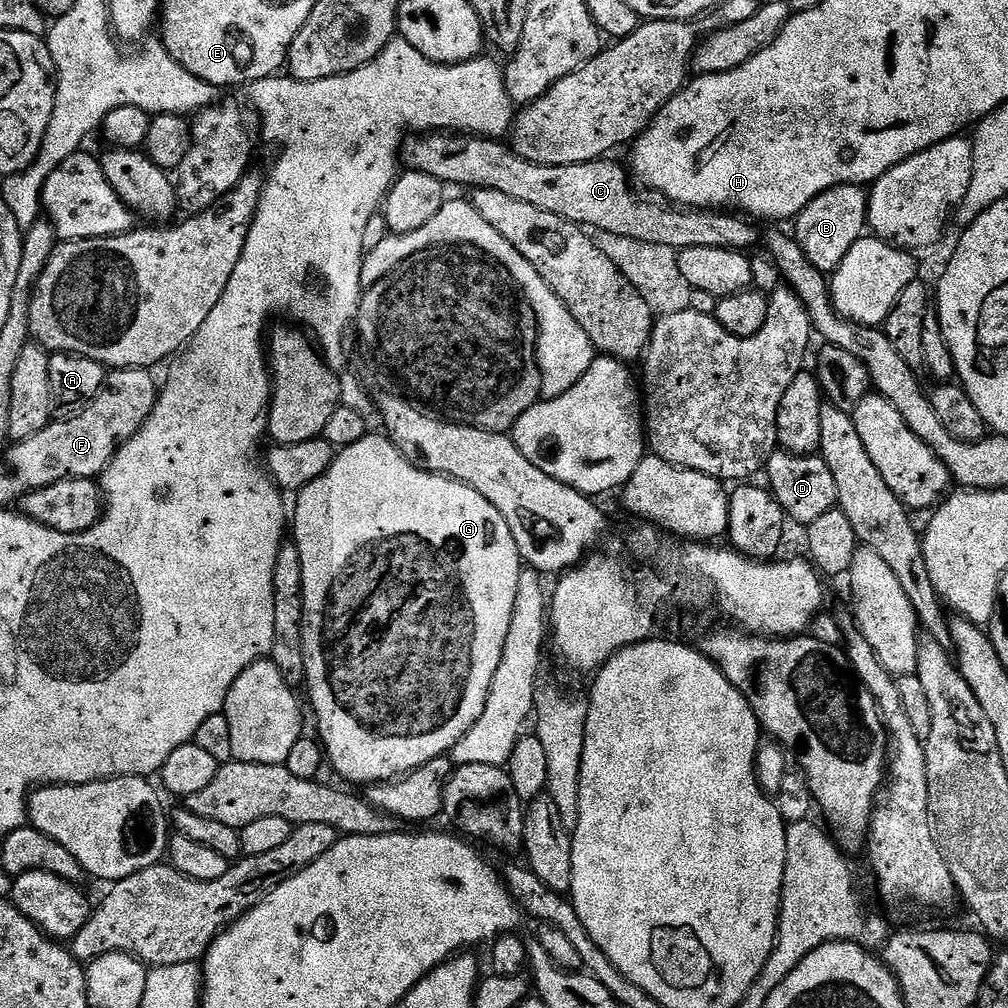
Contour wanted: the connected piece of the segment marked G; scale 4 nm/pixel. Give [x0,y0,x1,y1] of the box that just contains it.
[294,434,522,784]

